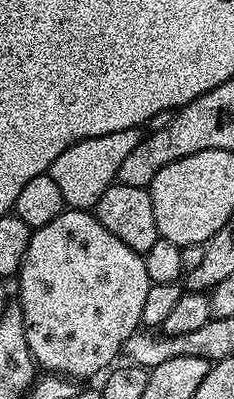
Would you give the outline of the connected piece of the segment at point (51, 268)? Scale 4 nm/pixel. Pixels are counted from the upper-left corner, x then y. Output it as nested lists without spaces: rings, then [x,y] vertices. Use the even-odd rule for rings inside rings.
[[[86,209],[62,210],[48,224],[31,230],[16,282],[16,303],[22,308],[24,337],[35,364],[43,372],[64,375],[75,381],[101,376],[115,362],[113,359],[119,358],[124,341],[133,331],[139,330],[140,313],[151,285],[142,255],[128,249],[116,233],[108,233],[108,229],[100,225],[97,214]]]

